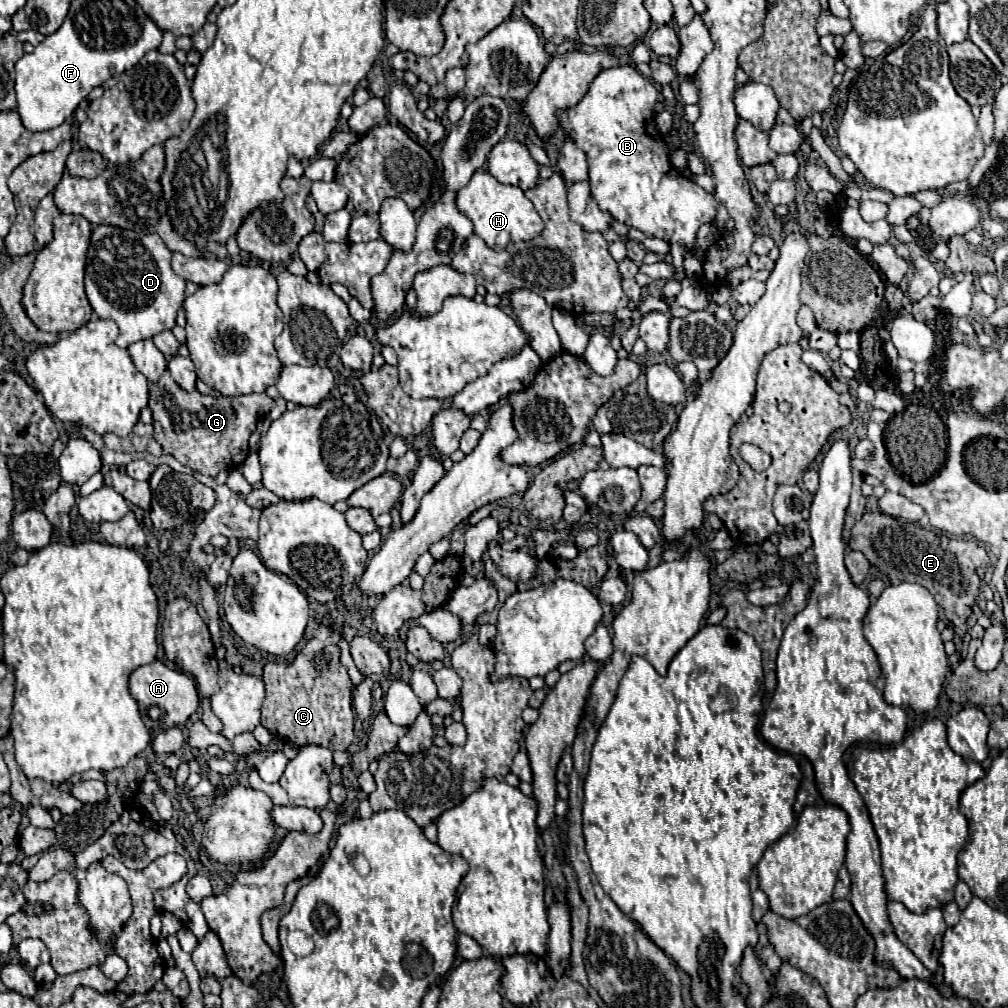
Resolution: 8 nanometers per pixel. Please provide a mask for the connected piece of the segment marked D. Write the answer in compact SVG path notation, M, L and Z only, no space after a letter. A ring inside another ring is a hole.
M96 225L92 229L88 259L86 259L86 295L100 319L116 321L120 333L118 347L128 347L140 339L152 339L156 333L172 329L176 325L176 313L184 303L186 281L172 271L172 251L156 237L156 233L136 233L130 229L116 229L112 225Z

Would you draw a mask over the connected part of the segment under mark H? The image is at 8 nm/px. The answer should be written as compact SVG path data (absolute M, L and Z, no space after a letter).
M478 169L470 183L460 189L456 199L460 211L474 223L474 233L480 235L492 249L505 249L510 243L528 241L544 229L534 205L524 197L524 191L514 185L498 183L488 171Z

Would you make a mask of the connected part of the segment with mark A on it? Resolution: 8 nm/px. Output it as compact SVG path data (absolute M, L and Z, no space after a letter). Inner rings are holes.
M158 659L132 671L130 693L138 701L142 721L150 731L160 731L160 729L170 729L170 727L184 725L190 719L190 715L196 713L196 709L200 705L194 681L186 673L166 667Z

